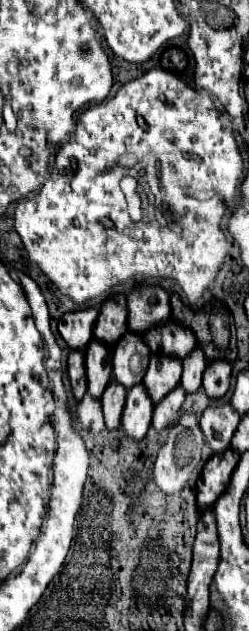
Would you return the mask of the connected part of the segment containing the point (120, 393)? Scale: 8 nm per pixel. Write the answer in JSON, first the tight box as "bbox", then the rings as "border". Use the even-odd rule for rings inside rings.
{"bbox":[101,380,127,428],"border":[[[117,380],[109,382],[109,386],[105,388],[105,392],[101,396],[101,404],[103,404],[107,428],[119,428],[123,406],[125,406],[125,396],[127,396],[127,390]]]}

